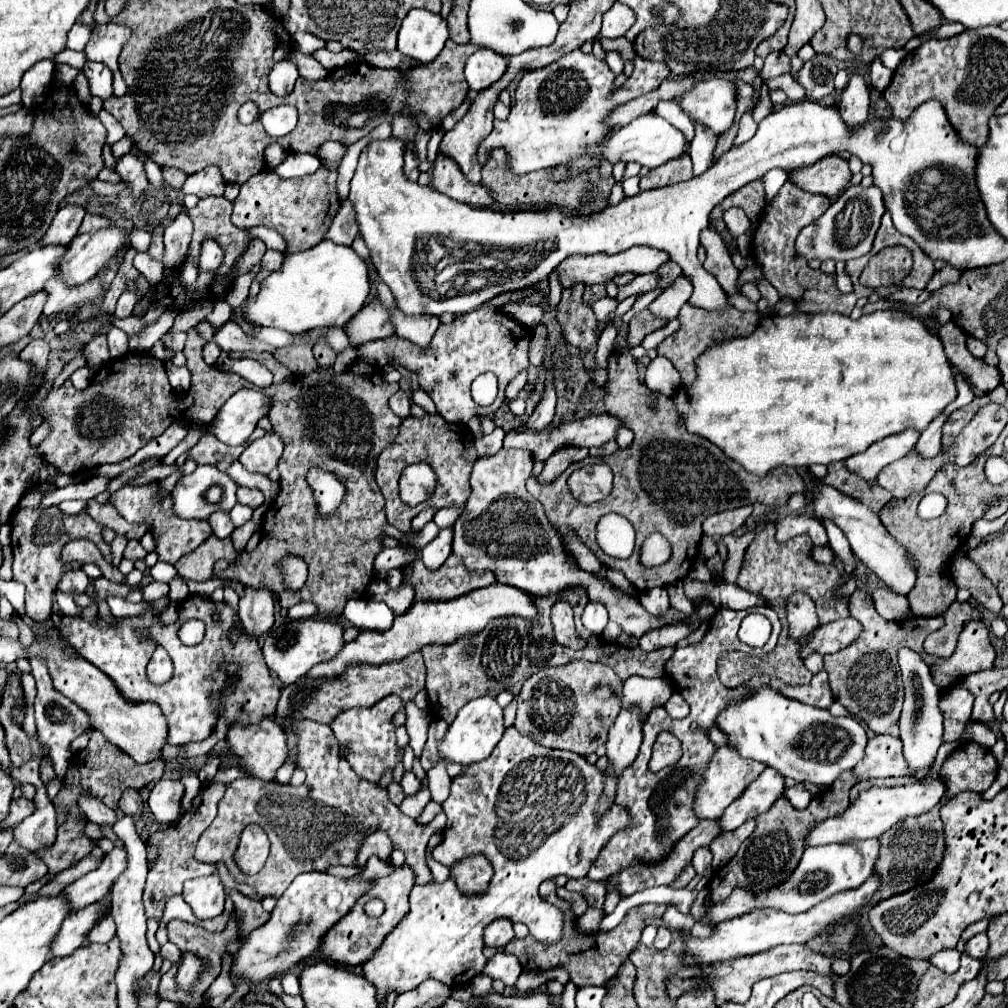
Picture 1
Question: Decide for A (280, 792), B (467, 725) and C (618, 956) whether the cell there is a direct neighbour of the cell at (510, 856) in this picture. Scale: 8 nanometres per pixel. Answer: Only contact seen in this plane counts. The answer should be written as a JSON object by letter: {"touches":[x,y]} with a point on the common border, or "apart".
{"A":{"touches":[446,820]},"B":{"touches":[489,754]},"C":{"touches":[546,943]}}

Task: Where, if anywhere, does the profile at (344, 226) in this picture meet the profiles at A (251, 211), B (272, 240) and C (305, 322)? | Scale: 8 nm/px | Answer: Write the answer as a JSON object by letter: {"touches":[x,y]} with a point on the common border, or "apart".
{"A":{"touches":[333,220]},"B":"apart","C":{"touches":[337,243]}}

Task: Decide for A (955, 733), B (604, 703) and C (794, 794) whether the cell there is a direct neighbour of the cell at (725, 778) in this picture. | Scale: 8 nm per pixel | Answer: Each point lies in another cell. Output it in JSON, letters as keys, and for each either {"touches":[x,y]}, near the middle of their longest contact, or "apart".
{"A":"apart","B":"apart","C":"apart"}

